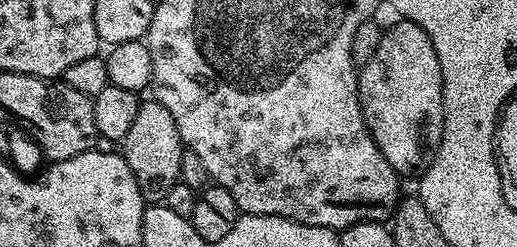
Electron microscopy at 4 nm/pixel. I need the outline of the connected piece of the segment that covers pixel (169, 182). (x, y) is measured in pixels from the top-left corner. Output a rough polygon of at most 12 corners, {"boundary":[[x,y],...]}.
{"boundary":[[144,100],[121,142],[144,202],[180,184],[181,131]]}

